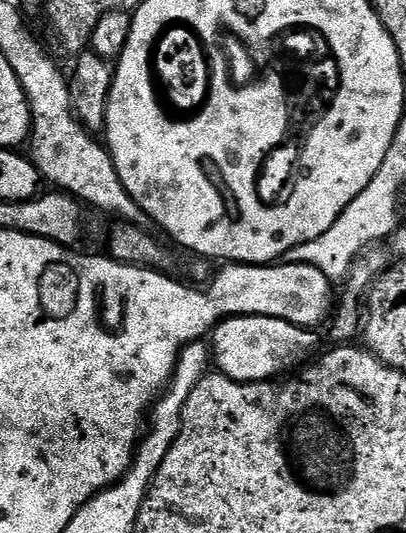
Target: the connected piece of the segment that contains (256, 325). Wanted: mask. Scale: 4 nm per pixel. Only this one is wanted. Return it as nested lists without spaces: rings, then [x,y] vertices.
[[[231,316],[213,329],[212,356],[218,359],[217,371],[233,380],[242,380],[246,384],[254,380],[273,380],[297,369],[307,359],[305,356],[318,344],[318,334],[309,328],[267,316]]]

